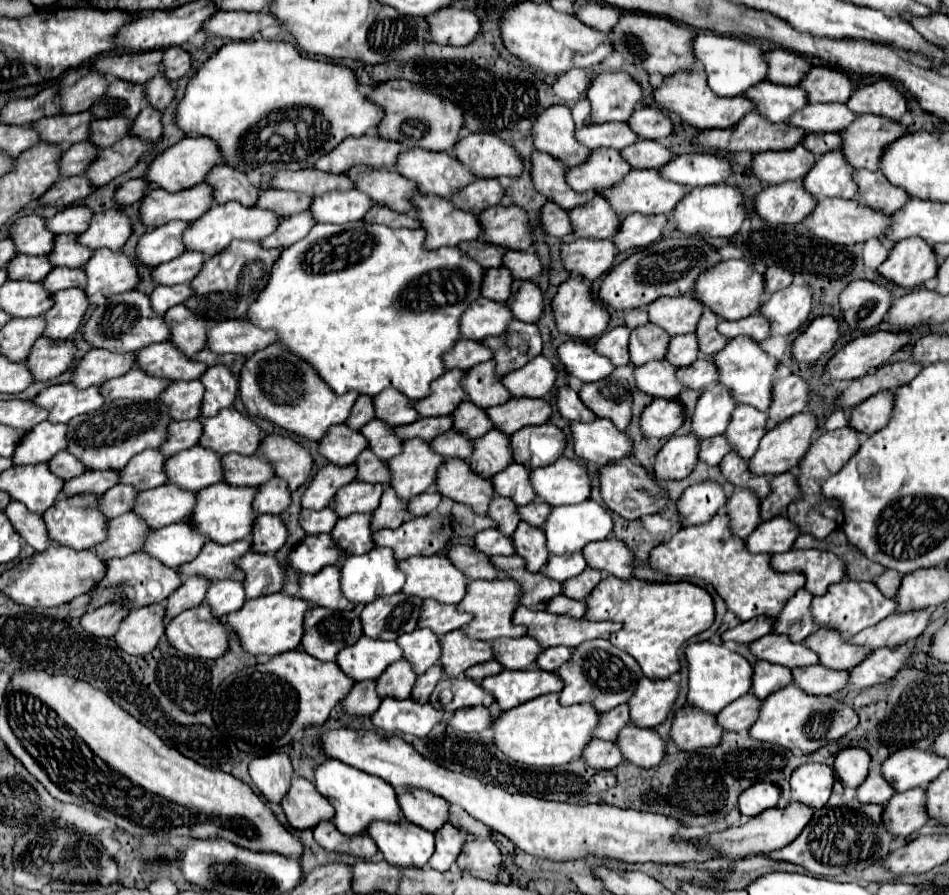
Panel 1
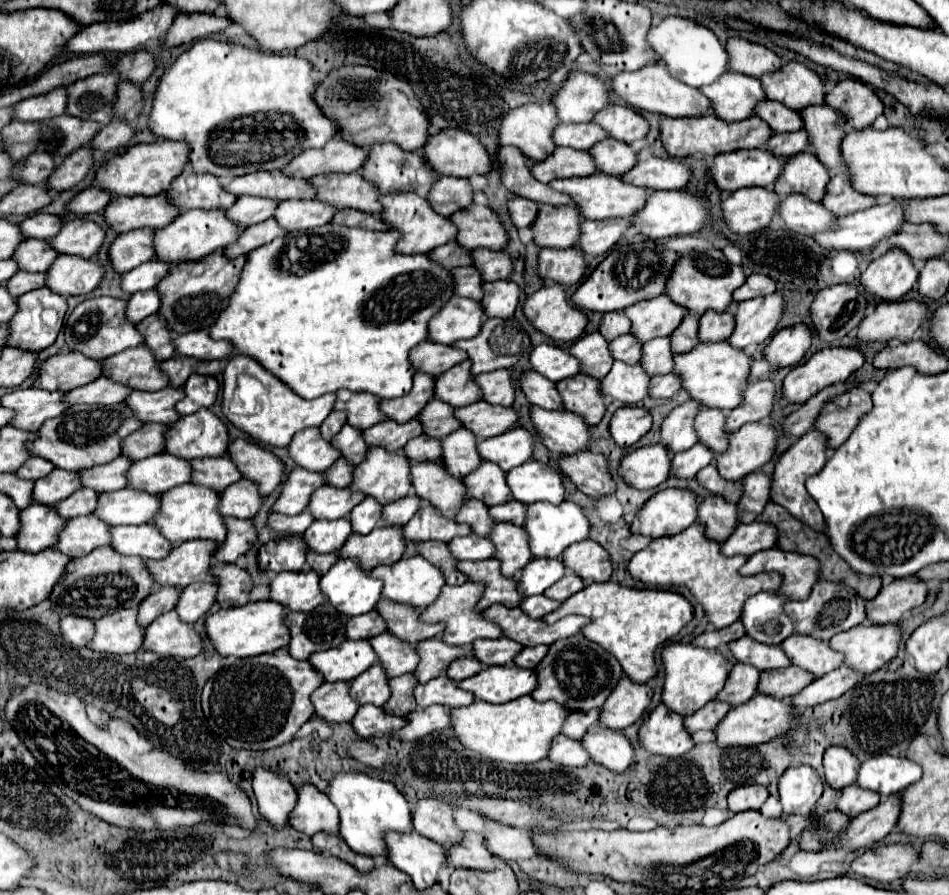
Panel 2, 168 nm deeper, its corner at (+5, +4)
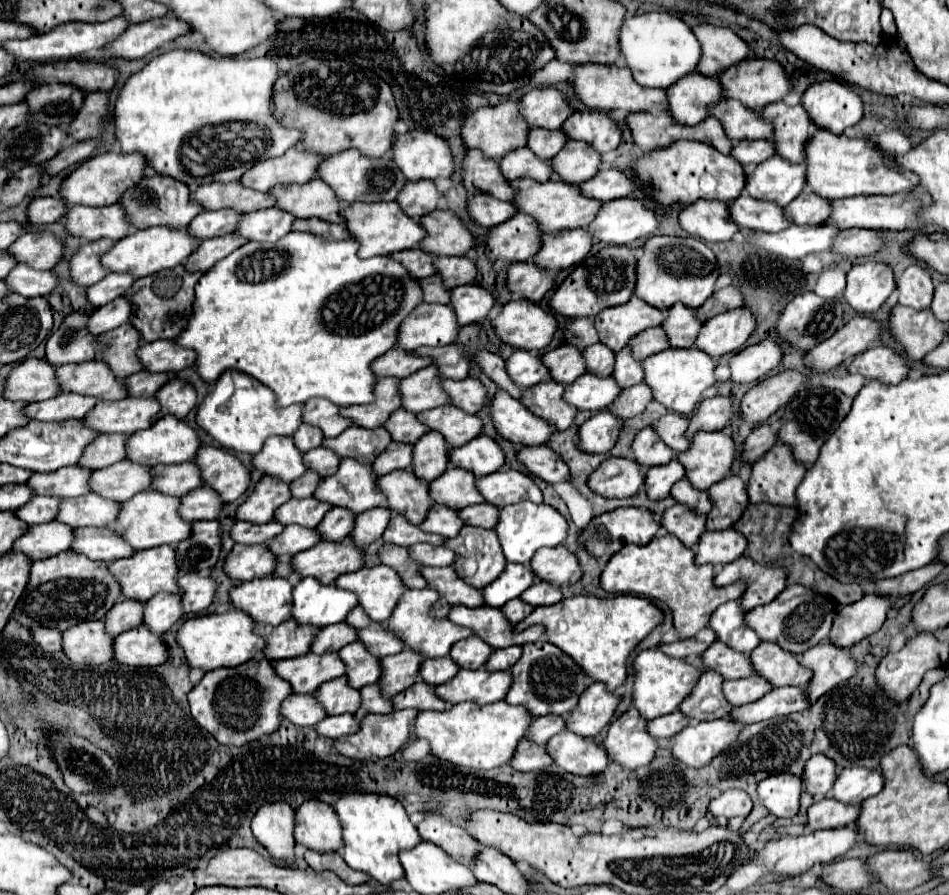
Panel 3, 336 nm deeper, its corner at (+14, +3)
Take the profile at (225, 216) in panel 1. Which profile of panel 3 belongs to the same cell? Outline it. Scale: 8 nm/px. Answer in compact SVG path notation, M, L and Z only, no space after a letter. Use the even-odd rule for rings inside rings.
M150 227L144 231L134 231L132 235L126 235L124 239L120 239L108 253L102 255L100 263L110 273L128 273L134 279L140 279L150 273L158 273L162 269L174 269L176 265L182 265L196 247L198 247L198 241L190 237L186 231Z

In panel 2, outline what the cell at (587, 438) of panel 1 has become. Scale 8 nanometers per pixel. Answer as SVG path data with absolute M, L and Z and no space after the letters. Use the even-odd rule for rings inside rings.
M533 406L531 418L543 436L543 444L553 454L567 456L587 450L591 430L583 416L569 410L543 410L539 406Z

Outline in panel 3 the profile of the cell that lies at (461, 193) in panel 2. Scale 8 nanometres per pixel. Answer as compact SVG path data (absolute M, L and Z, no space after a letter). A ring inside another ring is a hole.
M408 181L402 187L402 193L398 193L398 205L402 205L402 211L408 213L414 219L420 219L422 215L436 209L442 193L434 187L432 181Z

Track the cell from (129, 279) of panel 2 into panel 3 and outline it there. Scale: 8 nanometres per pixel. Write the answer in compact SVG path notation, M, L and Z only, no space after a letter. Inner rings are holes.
M108 273L102 281L86 289L86 299L92 307L102 307L108 301L114 301L116 297L120 297L132 283L134 283L134 277L126 273Z

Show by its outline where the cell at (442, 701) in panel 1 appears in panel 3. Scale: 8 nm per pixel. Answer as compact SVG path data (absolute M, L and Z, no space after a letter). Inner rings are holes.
M416 681L416 685L410 685L410 689L392 697L392 705L394 705L394 709L412 707L418 711L424 711L424 709L444 711L446 709L446 703L442 699L438 699L424 681Z

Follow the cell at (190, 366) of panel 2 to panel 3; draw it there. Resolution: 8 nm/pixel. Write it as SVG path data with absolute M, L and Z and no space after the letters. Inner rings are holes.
M136 373L130 375L126 379L122 379L122 383L126 385L126 391L130 397L154 397L156 389L160 389L166 383L166 373Z

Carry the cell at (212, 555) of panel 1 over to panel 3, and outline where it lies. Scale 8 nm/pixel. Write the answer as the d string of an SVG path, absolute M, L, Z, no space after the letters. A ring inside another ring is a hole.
M170 545L136 551L136 555L132 555L132 557L124 557L114 563L108 563L108 569L110 569L110 573L114 573L114 577L118 577L118 583L122 585L122 595L126 599L148 601L152 595L156 595L160 591L180 593L180 589L176 585L176 573L178 573L176 553L174 553L174 547L170 547Z

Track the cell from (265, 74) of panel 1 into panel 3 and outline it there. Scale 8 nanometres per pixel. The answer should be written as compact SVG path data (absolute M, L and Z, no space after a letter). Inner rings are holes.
M168 51L156 55L142 71L126 79L114 103L114 137L122 153L142 153L146 165L158 175L174 177L186 183L192 191L204 183L238 181L254 163L278 157L294 147L302 133L282 127L270 113L272 87L278 79L278 69L272 59L242 59L222 57L212 59L198 51Z

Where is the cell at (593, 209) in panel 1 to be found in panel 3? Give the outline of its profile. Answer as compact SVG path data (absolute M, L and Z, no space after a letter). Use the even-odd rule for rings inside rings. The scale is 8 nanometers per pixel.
M516 213L486 235L486 257L490 261L520 263L534 257L540 249L542 231L538 223L524 213Z

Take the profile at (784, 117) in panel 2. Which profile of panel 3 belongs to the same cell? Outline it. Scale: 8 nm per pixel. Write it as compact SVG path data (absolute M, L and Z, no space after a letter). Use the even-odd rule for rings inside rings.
M734 99L718 101L718 105L710 109L710 115L722 121L726 137L732 137L734 143L742 139L770 139L774 135L772 123L762 121L754 109Z

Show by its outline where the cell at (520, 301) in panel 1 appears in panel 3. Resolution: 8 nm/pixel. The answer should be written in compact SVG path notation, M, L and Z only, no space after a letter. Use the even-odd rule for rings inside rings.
M462 285L450 291L450 303L458 325L470 325L482 321L494 305L492 293L480 285Z

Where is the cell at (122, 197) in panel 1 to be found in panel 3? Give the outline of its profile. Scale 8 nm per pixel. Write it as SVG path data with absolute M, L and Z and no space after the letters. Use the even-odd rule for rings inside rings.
M36 197L32 199L32 203L26 209L28 221L32 225L44 225L44 223L54 223L58 219L64 217L64 213L68 211L66 203L62 199L50 199L50 197Z

